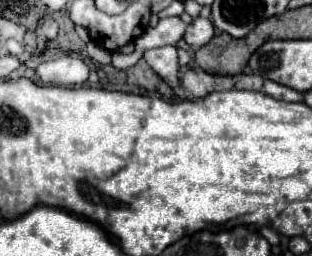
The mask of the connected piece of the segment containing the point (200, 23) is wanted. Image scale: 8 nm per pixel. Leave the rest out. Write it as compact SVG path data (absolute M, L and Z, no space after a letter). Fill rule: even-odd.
M194 18L194 22L186 28L186 34L184 34L184 40L188 46L204 46L212 40L214 36L214 26L208 18Z

